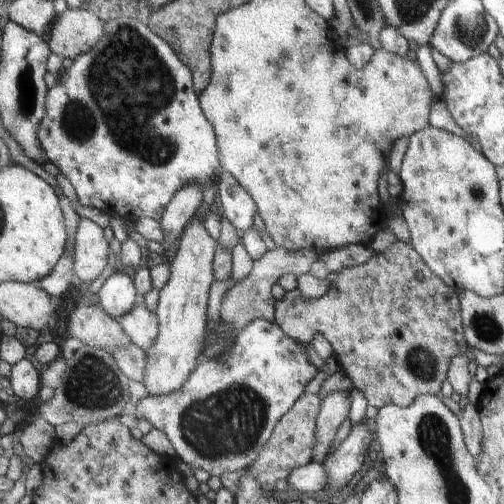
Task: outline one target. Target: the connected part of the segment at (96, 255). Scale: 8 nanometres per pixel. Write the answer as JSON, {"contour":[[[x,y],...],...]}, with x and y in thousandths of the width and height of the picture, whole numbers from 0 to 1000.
{"contour":[[[165,435],[153,456],[149,488],[153,546],[175,563],[190,560],[218,524],[222,492],[206,450],[179,435]]]}

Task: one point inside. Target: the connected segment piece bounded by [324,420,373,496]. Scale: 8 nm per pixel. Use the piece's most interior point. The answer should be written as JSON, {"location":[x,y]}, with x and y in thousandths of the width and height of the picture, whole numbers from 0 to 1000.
{"location":[690,909]}

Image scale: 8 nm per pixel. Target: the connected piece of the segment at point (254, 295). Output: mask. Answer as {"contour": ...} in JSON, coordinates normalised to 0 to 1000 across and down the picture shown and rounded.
{"contour":[[[548,490],[546,496],[530,496],[520,512],[502,518],[502,530],[496,544],[468,562],[460,571],[440,587],[435,623],[435,635],[460,659],[478,657],[502,635],[524,633],[548,641],[544,589],[536,575],[552,554],[565,544],[581,544],[593,550],[597,544],[617,540],[619,526],[631,516],[633,500],[619,494],[599,494],[583,500]]]}

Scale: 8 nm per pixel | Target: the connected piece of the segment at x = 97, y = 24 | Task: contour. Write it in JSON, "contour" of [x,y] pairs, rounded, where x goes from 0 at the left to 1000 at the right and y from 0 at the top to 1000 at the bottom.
{"contour":[[[173,16],[135,18],[115,32],[97,69],[103,99],[151,119],[188,97],[212,65],[212,46]]]}

